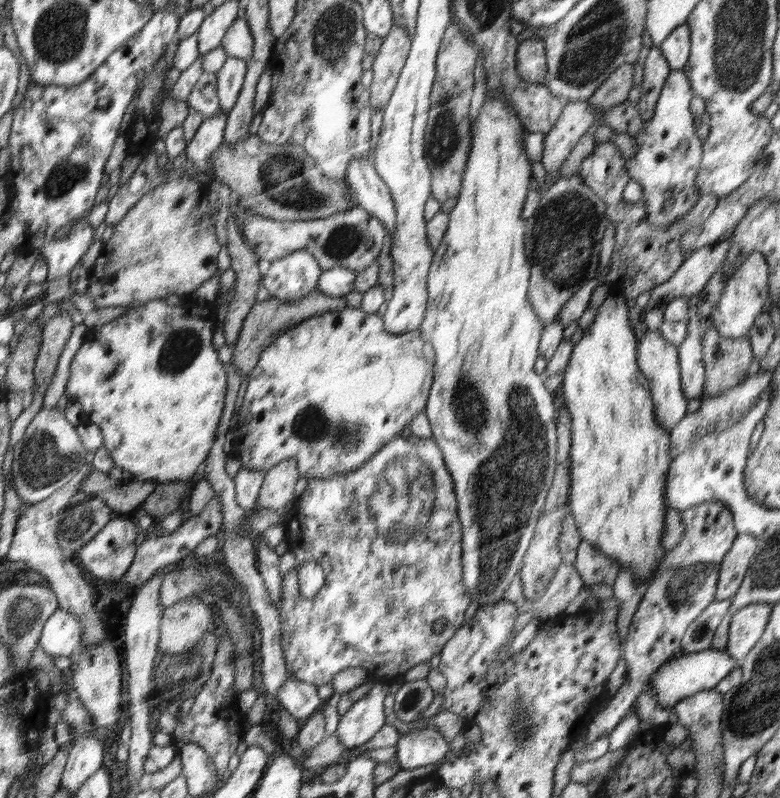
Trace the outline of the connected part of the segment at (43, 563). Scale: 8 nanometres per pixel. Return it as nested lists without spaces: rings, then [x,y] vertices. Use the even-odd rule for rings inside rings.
[[[86,463],[75,472],[75,476],[72,476],[64,486],[53,492],[49,498],[33,503],[32,506],[28,507],[27,511],[22,513],[17,520],[17,527],[10,549],[5,555],[10,561],[25,562],[28,569],[34,569],[43,575],[56,595],[59,608],[73,611],[74,614],[81,617],[81,622],[85,625],[84,636],[82,636],[81,642],[79,642],[80,650],[82,651],[90,649],[90,647],[96,647],[101,640],[107,638],[102,621],[100,621],[101,616],[94,610],[90,587],[82,578],[76,563],[77,560],[69,558],[68,553],[58,544],[57,528],[62,519],[61,514],[67,508],[67,503],[79,492],[79,488],[83,483],[79,477],[88,476],[92,471],[92,464]]]

